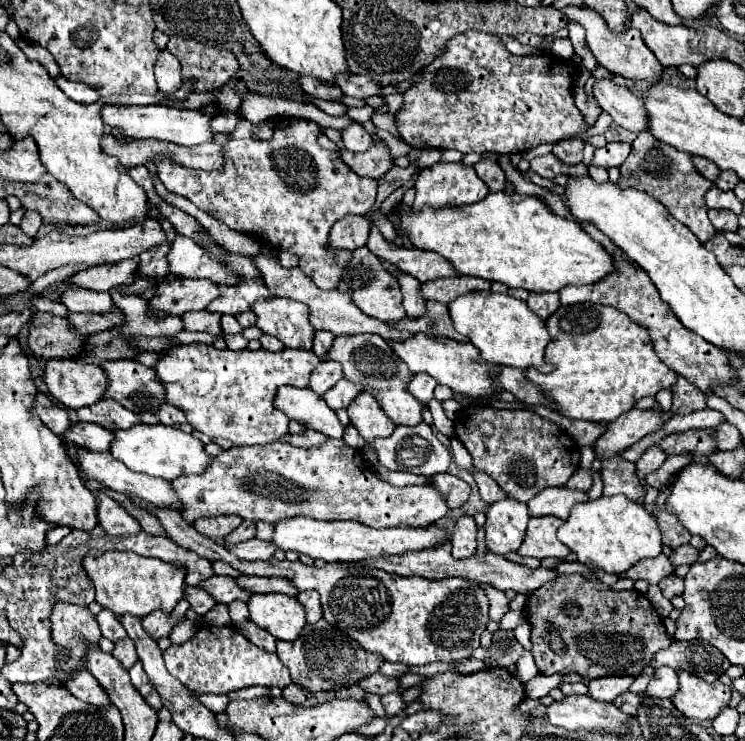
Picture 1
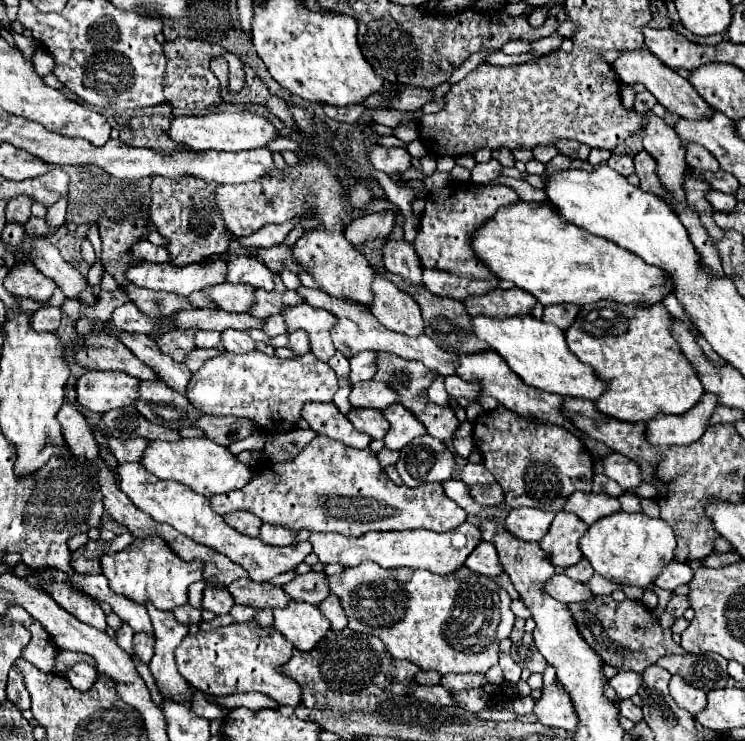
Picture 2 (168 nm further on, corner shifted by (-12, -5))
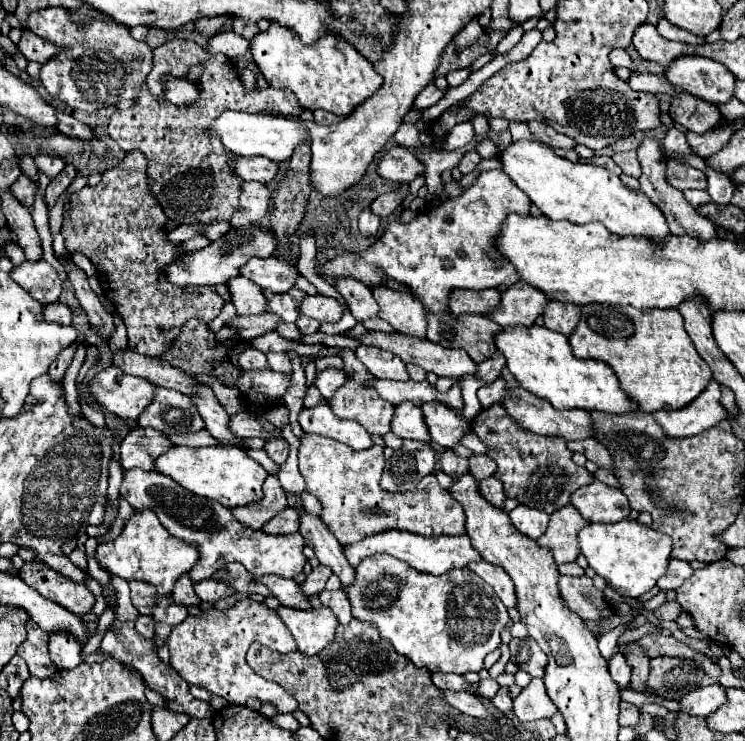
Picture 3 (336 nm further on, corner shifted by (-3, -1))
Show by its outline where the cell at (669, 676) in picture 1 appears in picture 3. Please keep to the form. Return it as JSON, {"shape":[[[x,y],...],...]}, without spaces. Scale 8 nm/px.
{"shape":[[[709,685],[709,687],[699,687],[695,691],[689,691],[679,699],[681,711],[689,715],[701,715],[707,717],[713,713],[717,707],[725,703],[725,689],[721,685]]]}

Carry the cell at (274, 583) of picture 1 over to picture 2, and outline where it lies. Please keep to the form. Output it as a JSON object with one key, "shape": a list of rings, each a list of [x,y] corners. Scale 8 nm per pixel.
{"shape":[[[310,571],[306,575],[296,577],[292,583],[284,585],[284,591],[294,601],[306,601],[312,605],[320,605],[330,593],[330,587],[328,587],[328,577],[324,573]]]}

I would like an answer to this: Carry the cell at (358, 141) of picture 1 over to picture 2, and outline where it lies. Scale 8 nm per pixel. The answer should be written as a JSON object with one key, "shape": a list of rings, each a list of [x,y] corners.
{"shape":[[[374,147],[370,151],[370,161],[378,171],[384,171],[386,175],[394,175],[394,173],[404,173],[412,167],[410,163],[410,153],[406,149],[386,149],[386,147]]]}

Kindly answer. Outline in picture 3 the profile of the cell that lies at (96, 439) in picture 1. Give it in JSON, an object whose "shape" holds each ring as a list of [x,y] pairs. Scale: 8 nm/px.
{"shape":[[[137,427],[135,431],[129,431],[127,437],[121,441],[119,461],[121,461],[123,469],[139,467],[145,471],[153,471],[155,459],[169,447],[171,447],[171,443],[165,439],[165,435],[161,431]]]}

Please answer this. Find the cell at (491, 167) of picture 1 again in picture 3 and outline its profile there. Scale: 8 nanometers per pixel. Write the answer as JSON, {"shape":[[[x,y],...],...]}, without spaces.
{"shape":[[[473,149],[473,151],[467,151],[465,155],[463,155],[463,159],[459,161],[459,171],[463,173],[463,175],[467,175],[467,173],[471,173],[473,169],[477,169],[477,165],[481,163],[481,155]]]}

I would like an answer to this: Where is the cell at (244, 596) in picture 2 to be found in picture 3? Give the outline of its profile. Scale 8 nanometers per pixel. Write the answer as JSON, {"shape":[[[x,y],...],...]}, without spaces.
{"shape":[[[265,575],[263,579],[253,579],[253,581],[265,585],[283,607],[293,607],[293,609],[309,607],[309,601],[303,597],[303,593],[299,591],[299,587],[293,579],[283,579],[279,575]]]}

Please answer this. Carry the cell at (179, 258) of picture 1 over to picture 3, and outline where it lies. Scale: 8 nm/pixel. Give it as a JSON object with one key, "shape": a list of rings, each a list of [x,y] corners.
{"shape":[[[275,255],[271,257],[255,257],[245,267],[241,267],[239,275],[251,279],[261,289],[269,289],[273,293],[285,293],[295,285],[295,279],[299,277],[285,259],[279,259]]]}

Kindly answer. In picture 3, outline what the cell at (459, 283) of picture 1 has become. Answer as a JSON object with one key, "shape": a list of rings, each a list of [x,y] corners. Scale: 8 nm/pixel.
{"shape":[[[517,281],[507,291],[501,293],[499,305],[493,307],[487,313],[487,317],[499,323],[501,327],[533,325],[545,305],[547,305],[547,297],[539,289]]]}

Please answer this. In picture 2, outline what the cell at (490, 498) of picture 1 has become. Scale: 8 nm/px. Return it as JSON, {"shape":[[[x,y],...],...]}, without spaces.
{"shape":[[[466,463],[466,467],[462,469],[462,481],[472,487],[472,485],[492,485],[494,483],[494,477],[488,473],[488,469],[478,463]]]}

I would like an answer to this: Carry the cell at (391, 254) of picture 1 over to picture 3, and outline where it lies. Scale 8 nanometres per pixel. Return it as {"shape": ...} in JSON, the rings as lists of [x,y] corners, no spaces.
{"shape":[[[455,289],[449,293],[449,309],[455,313],[455,317],[463,313],[477,313],[489,311],[499,303],[499,291],[497,289],[485,289],[485,291],[469,291],[469,289]]]}

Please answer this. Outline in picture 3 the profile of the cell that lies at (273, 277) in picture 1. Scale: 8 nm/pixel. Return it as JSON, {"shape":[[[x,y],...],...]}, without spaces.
{"shape":[[[367,331],[365,335],[359,335],[355,337],[361,345],[371,345],[371,347],[379,347],[383,351],[391,351],[395,353],[397,357],[401,357],[403,363],[413,363],[413,365],[419,365],[423,367],[425,371],[433,371],[437,373],[439,377],[455,377],[459,379],[461,375],[469,375],[471,371],[475,371],[475,363],[473,359],[467,355],[467,351],[463,349],[447,349],[439,343],[433,343],[429,339],[417,339],[417,337],[407,337],[403,333],[385,333],[385,331]]]}

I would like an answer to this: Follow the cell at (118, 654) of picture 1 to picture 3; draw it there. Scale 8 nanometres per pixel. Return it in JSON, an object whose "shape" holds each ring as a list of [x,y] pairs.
{"shape":[[[139,615],[137,621],[135,621],[135,631],[139,635],[143,635],[145,639],[153,639],[153,619]]]}

